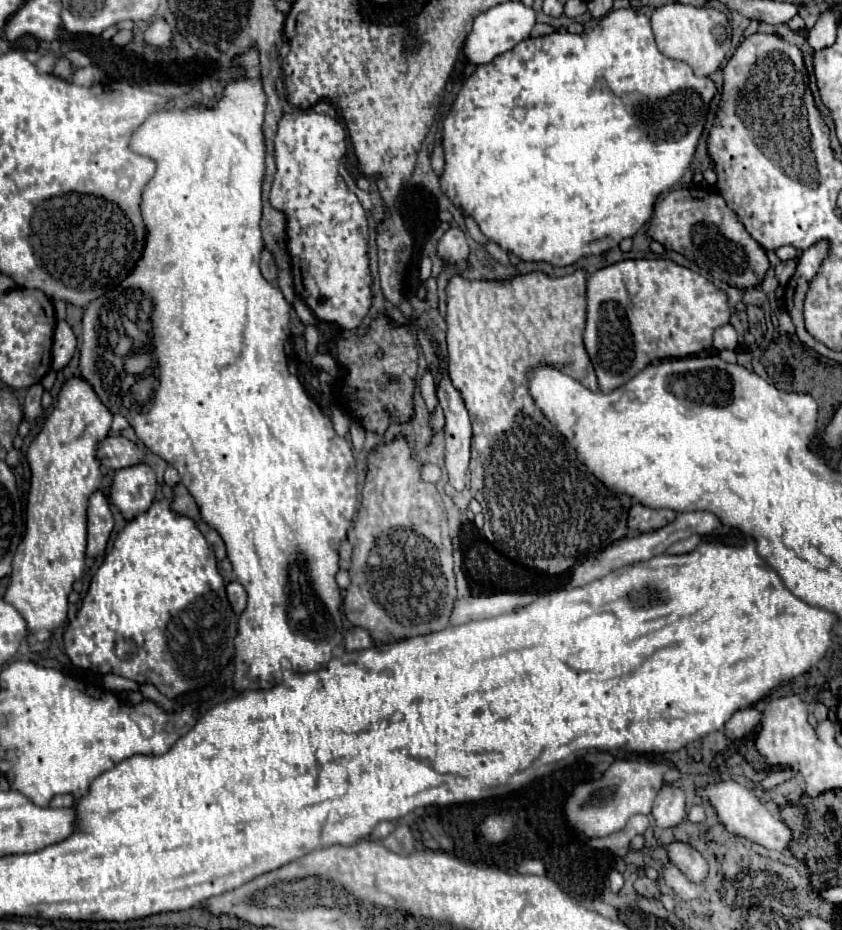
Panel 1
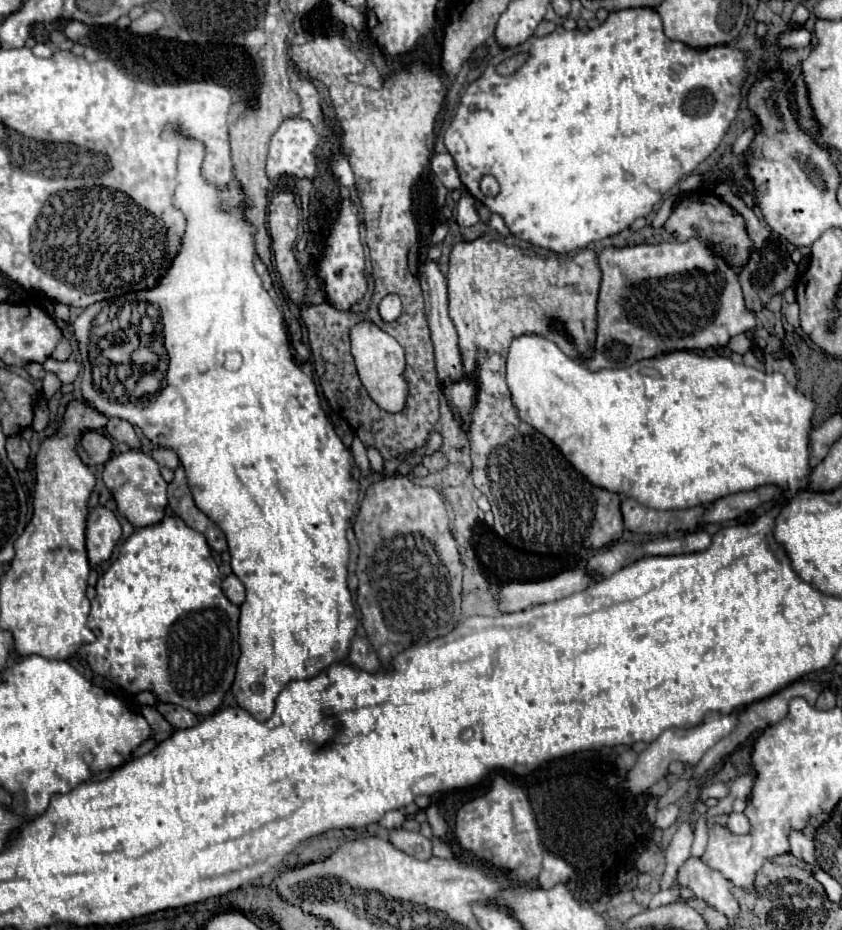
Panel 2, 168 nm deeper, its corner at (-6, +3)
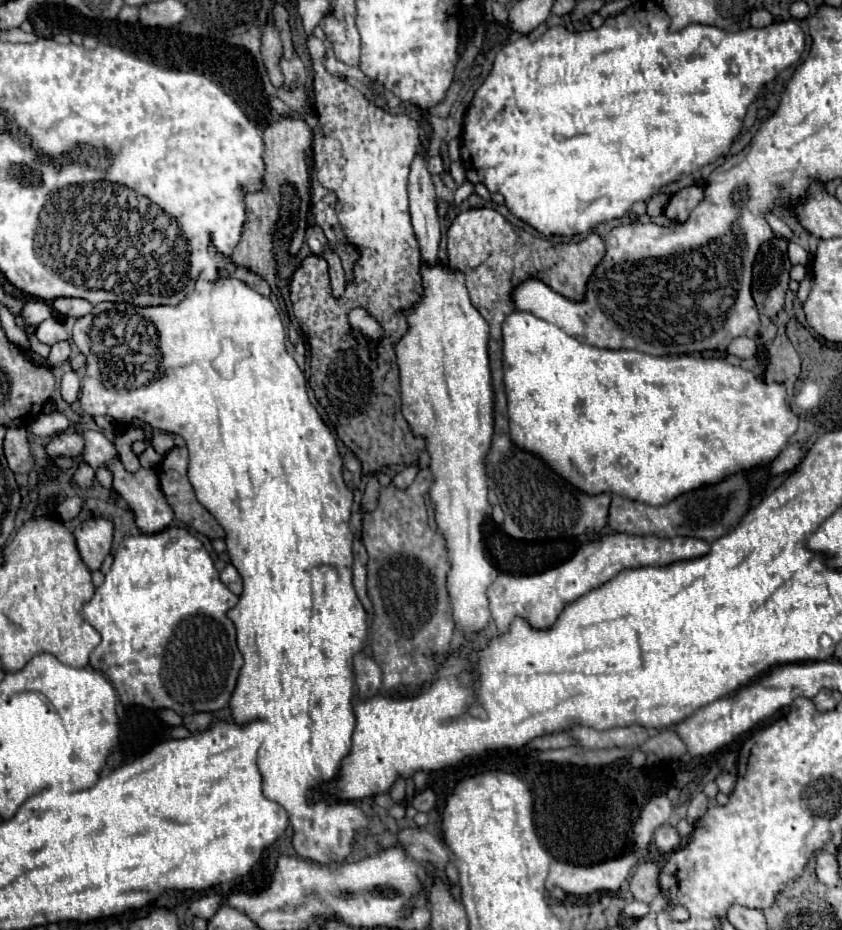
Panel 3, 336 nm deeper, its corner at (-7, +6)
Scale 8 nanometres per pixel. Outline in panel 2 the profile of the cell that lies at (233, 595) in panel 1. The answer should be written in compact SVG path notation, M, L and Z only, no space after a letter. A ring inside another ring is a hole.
M228 575L222 583L222 589L226 593L226 597L234 603L234 605L242 605L244 603L244 597L246 597L246 591L244 591L244 585L242 581L236 577L236 575Z

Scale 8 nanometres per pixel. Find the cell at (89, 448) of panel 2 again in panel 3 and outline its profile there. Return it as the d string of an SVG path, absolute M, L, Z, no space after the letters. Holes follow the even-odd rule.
M59 432L45 446L45 454L49 458L81 456L81 452L83 452L83 438L77 432Z

